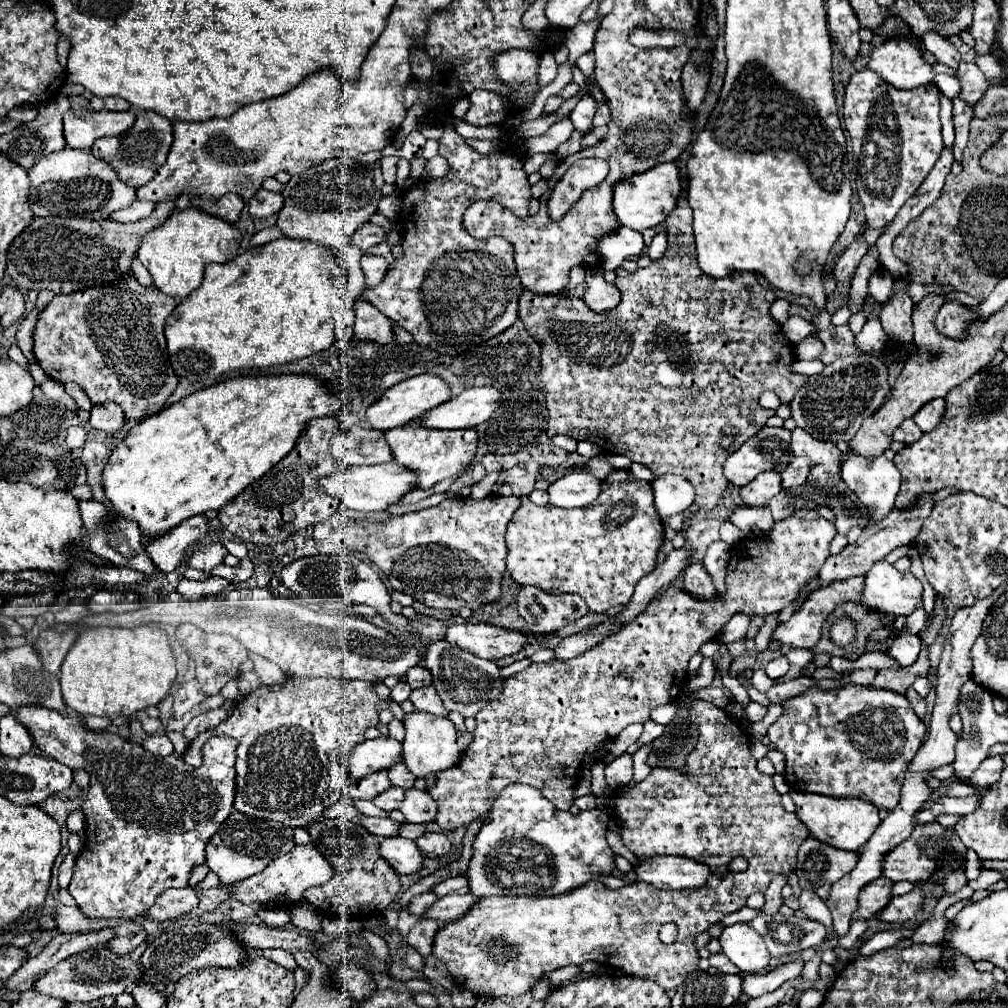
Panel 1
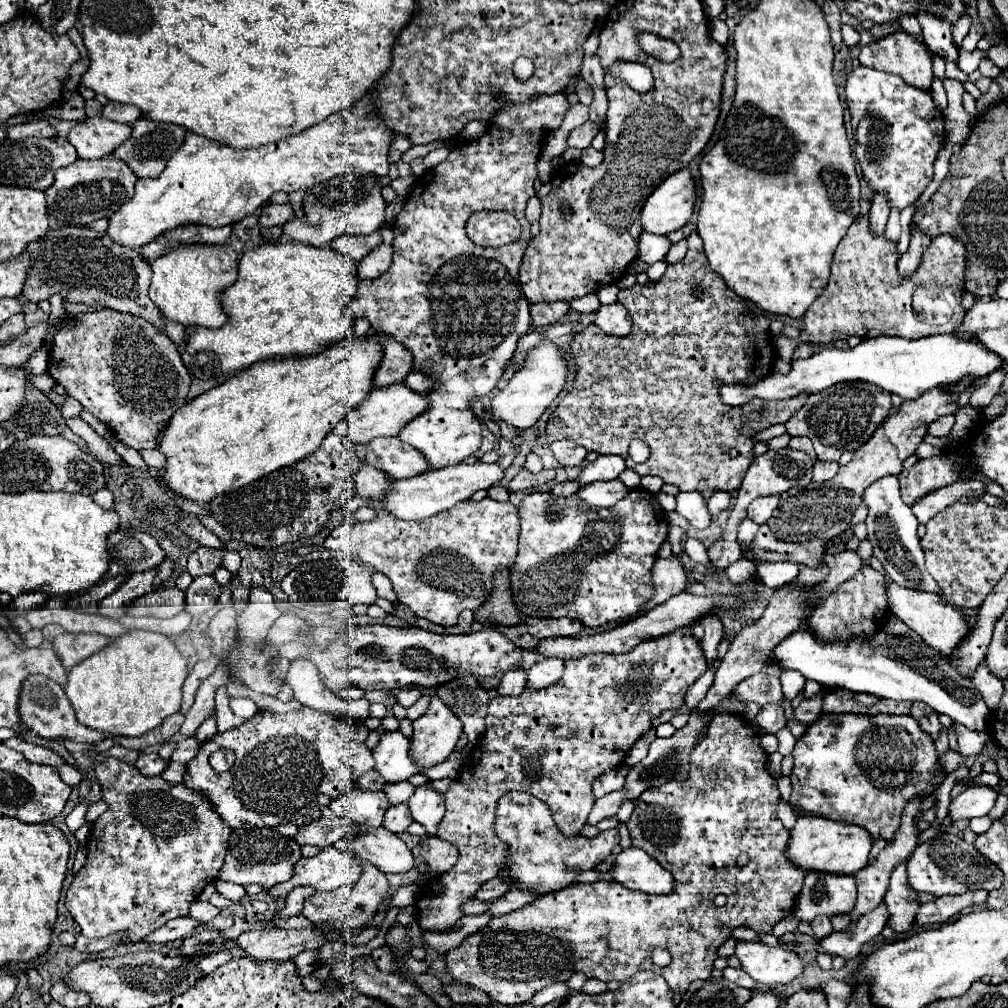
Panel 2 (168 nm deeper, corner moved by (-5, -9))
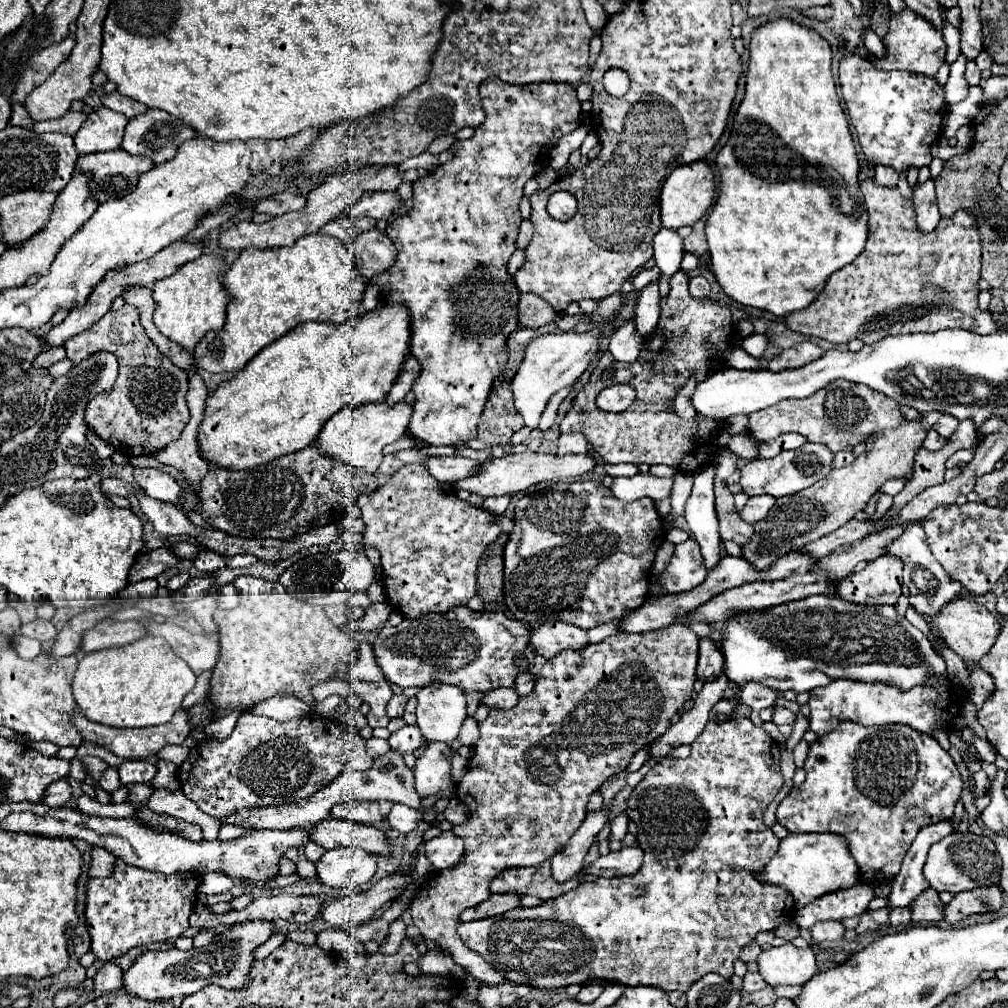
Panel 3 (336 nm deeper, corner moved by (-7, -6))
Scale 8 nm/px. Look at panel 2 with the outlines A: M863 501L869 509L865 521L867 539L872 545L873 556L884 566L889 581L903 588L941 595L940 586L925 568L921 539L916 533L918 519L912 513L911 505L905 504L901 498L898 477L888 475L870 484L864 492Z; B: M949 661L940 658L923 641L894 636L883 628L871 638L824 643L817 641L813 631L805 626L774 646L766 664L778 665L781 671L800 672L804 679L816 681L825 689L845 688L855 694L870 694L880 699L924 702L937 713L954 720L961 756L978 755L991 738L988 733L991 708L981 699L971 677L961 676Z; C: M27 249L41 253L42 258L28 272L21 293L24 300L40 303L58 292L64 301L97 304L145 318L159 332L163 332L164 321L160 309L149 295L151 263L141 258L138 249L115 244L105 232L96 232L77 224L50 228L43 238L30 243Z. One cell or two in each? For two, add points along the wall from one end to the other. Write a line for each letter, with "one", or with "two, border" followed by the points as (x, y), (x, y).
A: one
B: two, border (955, 723), (960, 723), (970, 729), (985, 730), (987, 732)
C: one

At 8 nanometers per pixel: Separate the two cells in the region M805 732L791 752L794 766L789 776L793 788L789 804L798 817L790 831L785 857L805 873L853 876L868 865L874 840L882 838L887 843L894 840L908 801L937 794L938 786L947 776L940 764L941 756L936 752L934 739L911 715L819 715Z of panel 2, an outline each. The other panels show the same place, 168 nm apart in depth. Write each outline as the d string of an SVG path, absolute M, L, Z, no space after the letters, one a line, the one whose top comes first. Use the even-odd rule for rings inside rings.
M851 713L829 715L828 717L819 715L811 725L806 727L805 732L806 733L796 741L794 751L791 752L794 766L789 776L793 788L789 799L790 806L797 814L818 815L818 817L823 817L833 822L844 822L845 824L860 826L863 830L868 831L873 841L882 838L882 840L885 840L887 843L892 842L897 831L900 829L902 815L908 801L916 797L925 798L935 796L939 789L938 786L944 782L947 776L943 766L940 764L941 756L936 752L934 739L931 738L927 732L922 730L920 724L911 715L878 714L876 716L863 716Z
M798 814L796 824L790 831L785 850L788 862L805 873L822 872L825 874L853 876L868 865L868 856L873 840L868 831L855 824L833 822L818 815Z

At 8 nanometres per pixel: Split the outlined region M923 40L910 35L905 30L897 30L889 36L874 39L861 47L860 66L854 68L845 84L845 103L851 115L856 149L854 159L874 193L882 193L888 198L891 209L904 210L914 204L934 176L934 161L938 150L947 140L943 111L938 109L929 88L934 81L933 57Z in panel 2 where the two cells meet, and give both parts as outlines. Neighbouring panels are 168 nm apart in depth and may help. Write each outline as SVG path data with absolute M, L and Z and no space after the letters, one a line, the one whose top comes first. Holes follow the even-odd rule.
M901 29L889 36L874 39L873 42L862 46L859 62L862 66L873 68L873 70L899 75L908 85L929 91L935 78L933 72L934 56L935 54L925 46L923 40Z
M862 65L848 74L843 95L858 145L856 164L874 193L884 194L891 209L904 210L933 179L936 155L947 140L943 111L932 102L930 91L908 85L899 75Z

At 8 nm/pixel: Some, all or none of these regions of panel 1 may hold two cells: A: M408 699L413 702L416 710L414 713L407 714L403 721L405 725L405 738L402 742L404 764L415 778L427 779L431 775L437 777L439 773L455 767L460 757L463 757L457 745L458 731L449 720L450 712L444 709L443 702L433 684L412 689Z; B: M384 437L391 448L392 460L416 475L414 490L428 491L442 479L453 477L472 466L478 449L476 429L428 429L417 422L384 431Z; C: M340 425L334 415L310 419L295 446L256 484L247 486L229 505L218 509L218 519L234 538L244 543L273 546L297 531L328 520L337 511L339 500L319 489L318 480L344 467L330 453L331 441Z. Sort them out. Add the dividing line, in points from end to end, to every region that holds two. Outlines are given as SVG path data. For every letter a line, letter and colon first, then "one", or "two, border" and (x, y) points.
A: two, border (416, 710), (432, 714), (447, 717)
B: one
C: one

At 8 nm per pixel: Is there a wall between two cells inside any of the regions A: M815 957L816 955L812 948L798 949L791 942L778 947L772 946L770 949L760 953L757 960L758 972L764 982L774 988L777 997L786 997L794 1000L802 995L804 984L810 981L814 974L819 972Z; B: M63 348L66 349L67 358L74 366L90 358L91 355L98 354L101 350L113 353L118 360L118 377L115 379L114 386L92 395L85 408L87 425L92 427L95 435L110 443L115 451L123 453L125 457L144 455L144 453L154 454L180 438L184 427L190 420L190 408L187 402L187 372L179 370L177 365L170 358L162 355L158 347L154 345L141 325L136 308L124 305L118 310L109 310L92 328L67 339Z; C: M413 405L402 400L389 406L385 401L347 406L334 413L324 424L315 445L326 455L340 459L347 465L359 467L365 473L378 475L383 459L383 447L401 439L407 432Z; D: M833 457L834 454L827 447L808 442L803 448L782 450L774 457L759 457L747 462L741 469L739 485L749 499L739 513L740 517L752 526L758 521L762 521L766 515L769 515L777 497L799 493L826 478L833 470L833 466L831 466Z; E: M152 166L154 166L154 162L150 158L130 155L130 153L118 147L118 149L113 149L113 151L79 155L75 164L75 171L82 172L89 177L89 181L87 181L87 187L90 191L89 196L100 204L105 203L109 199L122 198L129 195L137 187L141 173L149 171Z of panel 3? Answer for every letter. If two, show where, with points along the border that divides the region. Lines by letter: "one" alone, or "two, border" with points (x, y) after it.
A: two, border (802, 986), (800, 984), (791, 984), (779, 985), (774, 988)
B: one
C: one
D: two, border (749, 497), (758, 494), (771, 494), (775, 498)
E: one

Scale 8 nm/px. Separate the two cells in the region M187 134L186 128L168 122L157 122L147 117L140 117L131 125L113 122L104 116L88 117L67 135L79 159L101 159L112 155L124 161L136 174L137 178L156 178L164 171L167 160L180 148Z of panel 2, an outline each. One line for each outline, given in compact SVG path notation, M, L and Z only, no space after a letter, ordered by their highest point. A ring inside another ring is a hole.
M104 116L88 117L67 135L79 159L101 159L112 155L123 144L133 127L121 122L113 122Z
M140 117L132 127L133 132L130 133L130 137L112 151L112 156L126 162L138 179L156 178L166 168L168 158L180 148L187 130L180 125L157 122L147 117Z

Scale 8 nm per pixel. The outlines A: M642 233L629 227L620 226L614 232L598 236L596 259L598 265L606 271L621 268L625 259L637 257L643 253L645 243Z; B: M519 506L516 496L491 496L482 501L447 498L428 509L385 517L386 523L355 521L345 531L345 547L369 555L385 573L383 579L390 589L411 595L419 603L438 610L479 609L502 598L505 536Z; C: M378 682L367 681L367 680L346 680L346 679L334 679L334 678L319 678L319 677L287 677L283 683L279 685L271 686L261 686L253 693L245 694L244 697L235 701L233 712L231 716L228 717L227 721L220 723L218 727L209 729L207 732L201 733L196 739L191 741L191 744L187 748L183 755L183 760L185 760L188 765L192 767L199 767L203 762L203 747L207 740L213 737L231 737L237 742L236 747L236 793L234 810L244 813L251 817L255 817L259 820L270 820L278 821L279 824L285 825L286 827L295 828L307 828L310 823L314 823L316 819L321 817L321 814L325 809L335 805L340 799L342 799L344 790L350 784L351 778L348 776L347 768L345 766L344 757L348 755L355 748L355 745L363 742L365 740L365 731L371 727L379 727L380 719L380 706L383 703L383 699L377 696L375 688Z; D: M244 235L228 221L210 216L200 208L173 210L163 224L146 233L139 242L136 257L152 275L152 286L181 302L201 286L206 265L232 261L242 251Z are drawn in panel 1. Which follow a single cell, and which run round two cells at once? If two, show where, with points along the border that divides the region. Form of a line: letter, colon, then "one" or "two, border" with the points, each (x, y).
A: one
B: one
C: one
D: one

